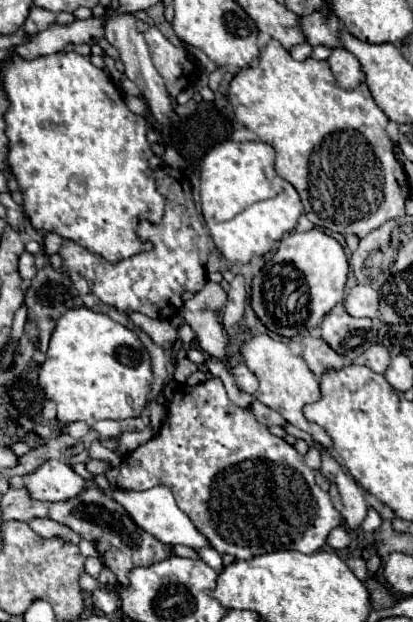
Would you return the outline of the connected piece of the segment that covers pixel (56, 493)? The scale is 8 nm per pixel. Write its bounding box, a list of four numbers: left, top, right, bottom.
[23,459,85,501]

